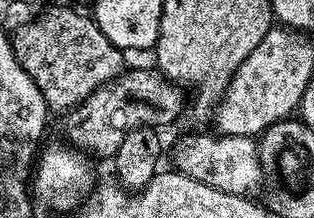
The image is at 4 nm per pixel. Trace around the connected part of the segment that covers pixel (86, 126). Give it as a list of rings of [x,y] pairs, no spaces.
[[[157,68],[129,69],[115,77],[110,84],[102,85],[95,93],[88,95],[88,99],[84,99],[77,109],[69,110],[65,118],[70,128],[69,140],[95,158],[113,158],[116,147],[124,143],[124,135],[128,135],[128,131],[138,129],[141,125],[170,125],[182,113],[183,90],[179,86],[169,81]]]

